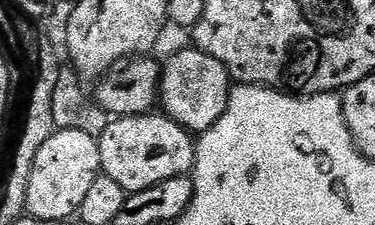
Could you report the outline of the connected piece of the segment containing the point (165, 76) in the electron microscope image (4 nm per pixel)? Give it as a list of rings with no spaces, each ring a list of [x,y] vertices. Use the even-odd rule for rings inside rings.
[[[197,48],[182,50],[171,56],[162,66],[160,106],[175,122],[191,132],[212,128],[220,116],[224,116],[230,99],[232,79],[226,66]]]

